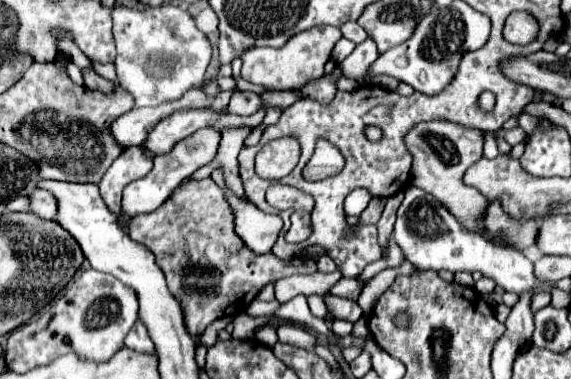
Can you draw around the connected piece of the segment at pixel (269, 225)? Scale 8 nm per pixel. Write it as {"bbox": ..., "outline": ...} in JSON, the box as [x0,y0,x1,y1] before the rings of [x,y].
{"bbox":[212,168,282,254],"outline":[[[216,168],[212,172],[214,182],[218,184],[218,188],[224,192],[226,202],[230,204],[232,212],[234,212],[234,230],[238,236],[242,236],[244,244],[250,246],[252,252],[256,254],[268,254],[280,234],[282,228],[282,218],[278,214],[266,214],[262,210],[258,210],[254,204],[250,204],[244,198],[238,198],[226,184],[224,174],[220,172],[220,168]]]}

